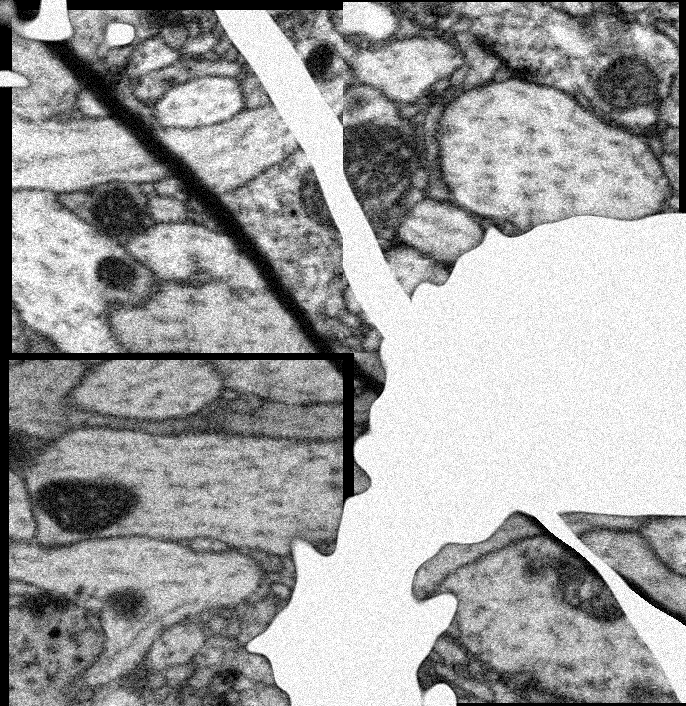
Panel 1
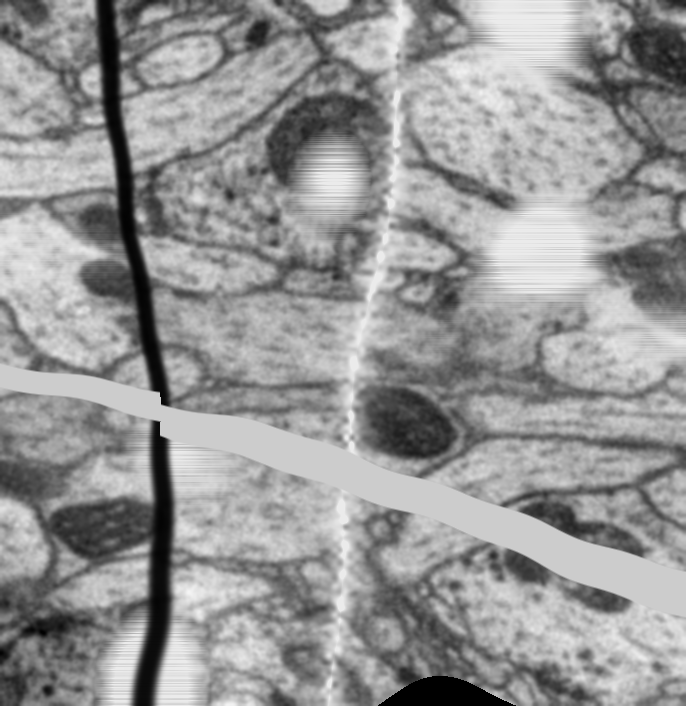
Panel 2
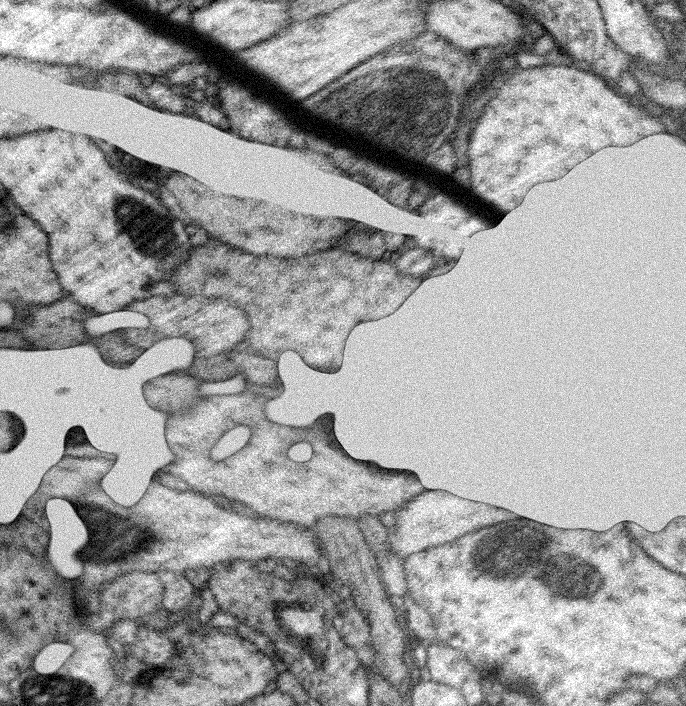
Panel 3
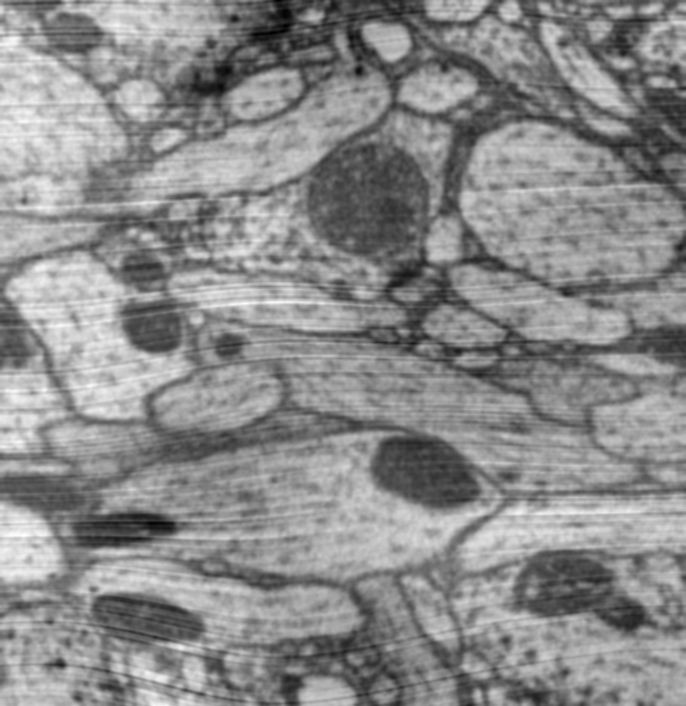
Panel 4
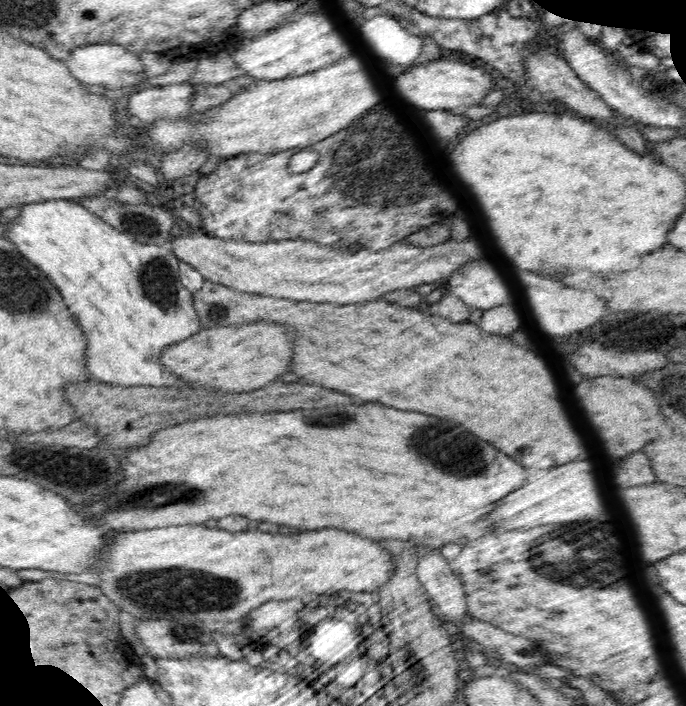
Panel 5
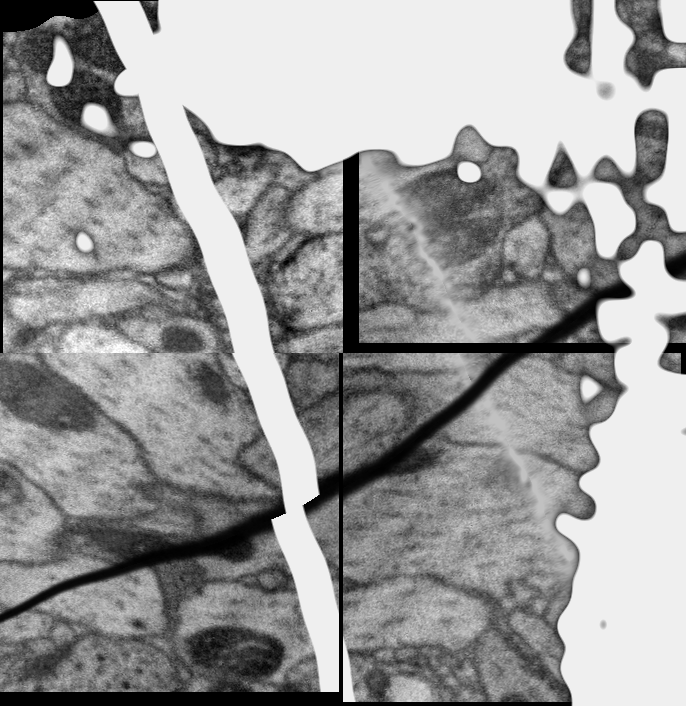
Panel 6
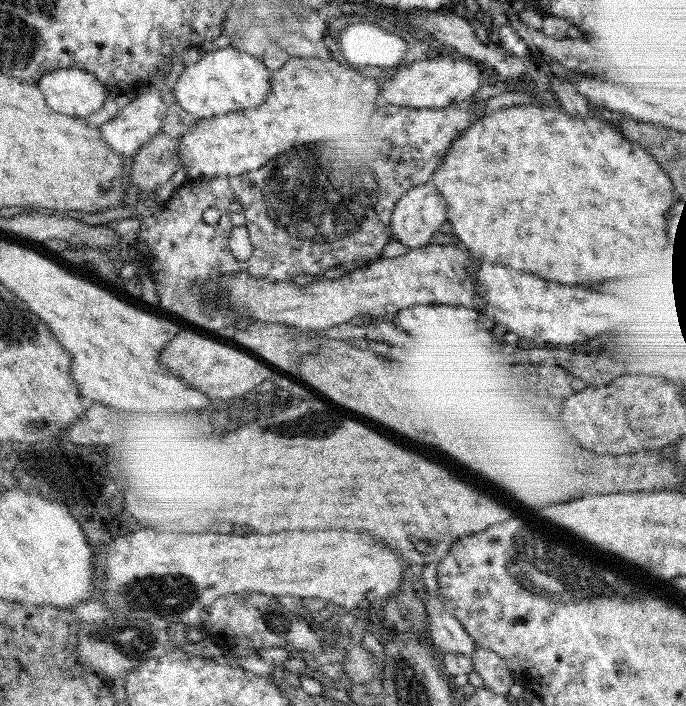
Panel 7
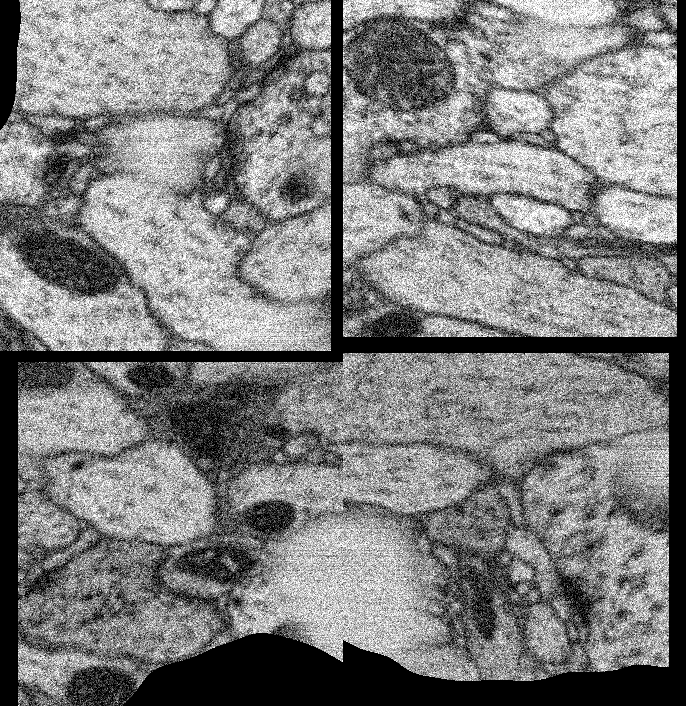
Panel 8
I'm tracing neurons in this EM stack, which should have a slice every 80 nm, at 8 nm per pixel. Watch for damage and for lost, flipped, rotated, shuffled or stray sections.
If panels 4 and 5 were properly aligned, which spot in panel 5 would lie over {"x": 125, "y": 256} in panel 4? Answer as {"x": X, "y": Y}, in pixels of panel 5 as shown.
{"x": 112, "y": 207}

